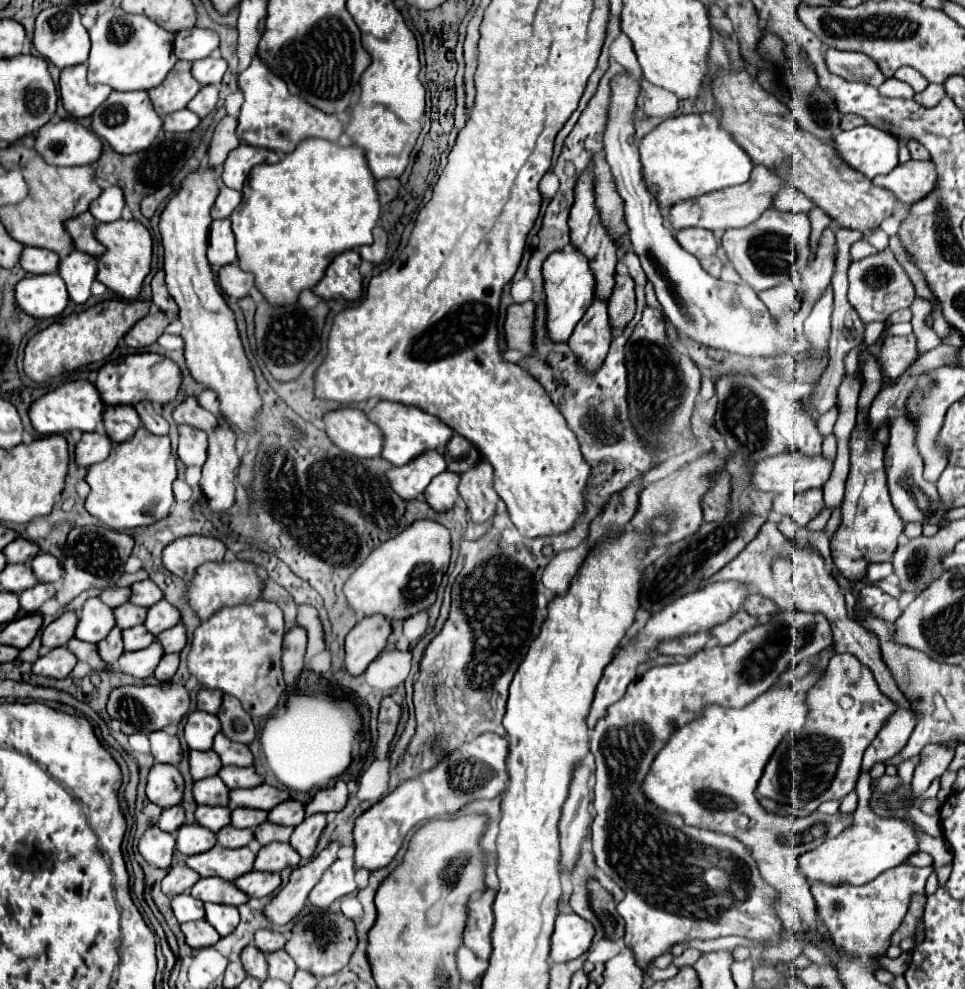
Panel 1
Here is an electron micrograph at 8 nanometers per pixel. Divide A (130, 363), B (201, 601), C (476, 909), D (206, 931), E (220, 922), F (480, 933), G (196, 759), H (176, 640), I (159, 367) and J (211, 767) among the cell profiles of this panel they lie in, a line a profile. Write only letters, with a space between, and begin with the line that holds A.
A I
B
C F
D
E
G J
H

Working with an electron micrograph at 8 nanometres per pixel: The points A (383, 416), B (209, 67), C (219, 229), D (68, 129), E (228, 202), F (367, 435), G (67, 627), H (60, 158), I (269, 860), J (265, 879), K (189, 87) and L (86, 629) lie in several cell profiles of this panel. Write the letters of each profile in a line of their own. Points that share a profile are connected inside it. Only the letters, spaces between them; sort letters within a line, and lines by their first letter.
A
B
C
D H
E
F
G
I
J
K
L

